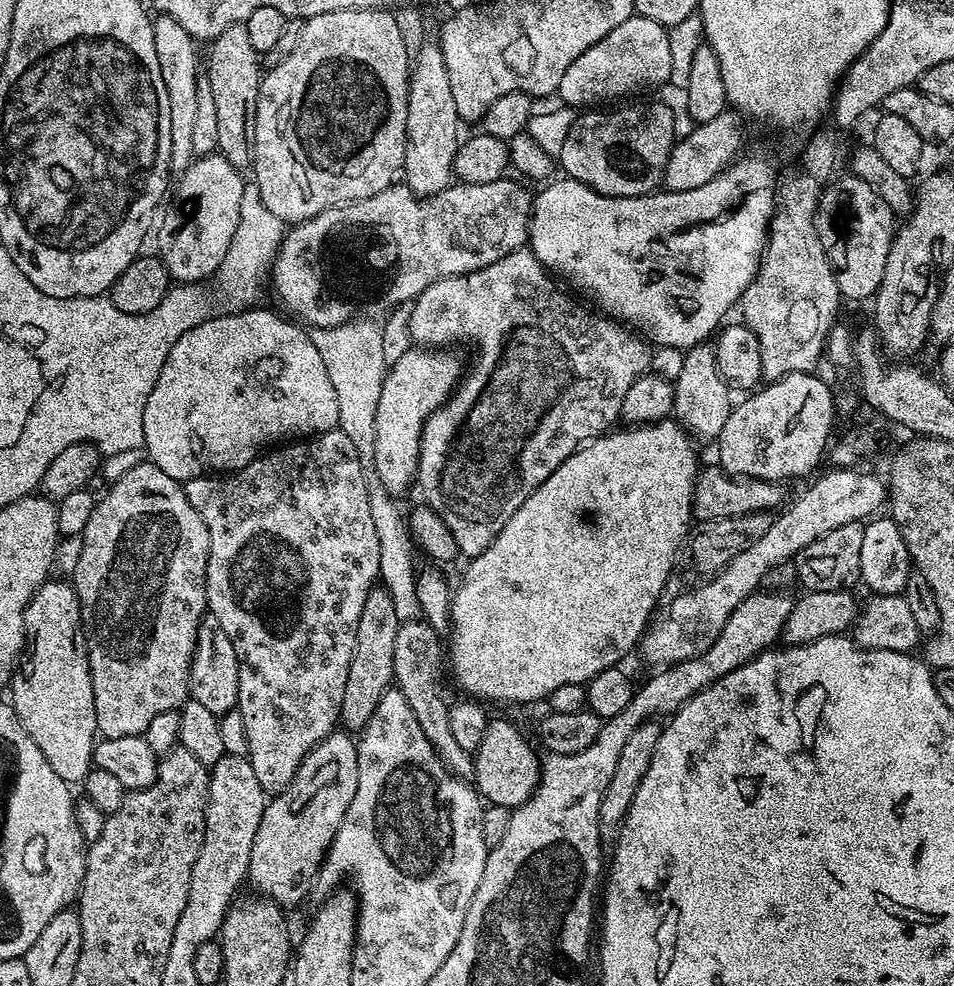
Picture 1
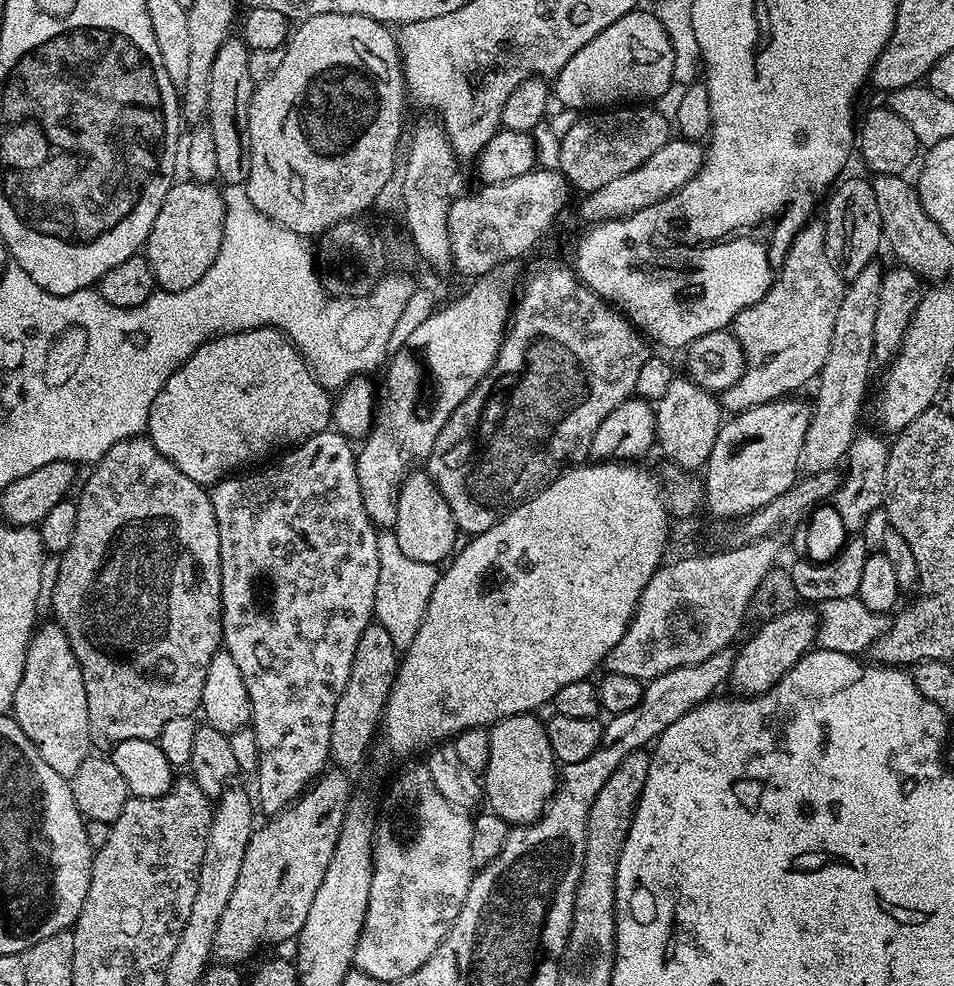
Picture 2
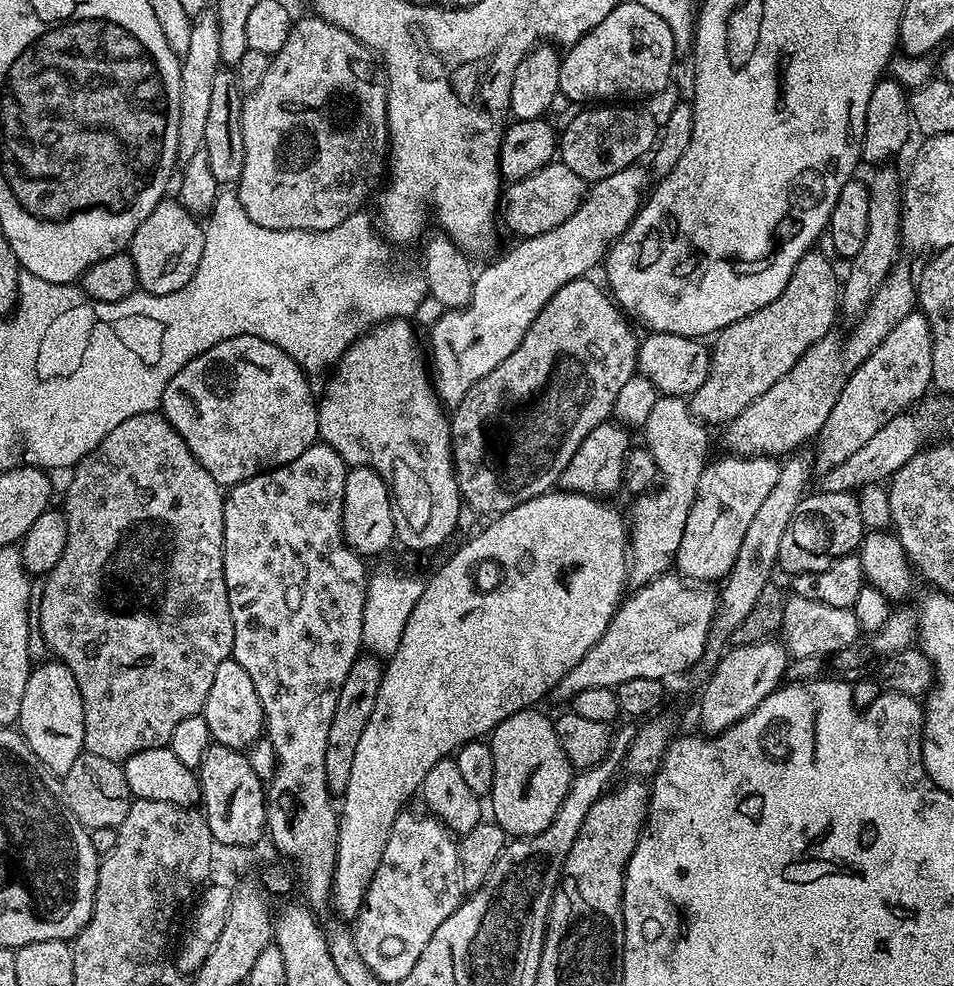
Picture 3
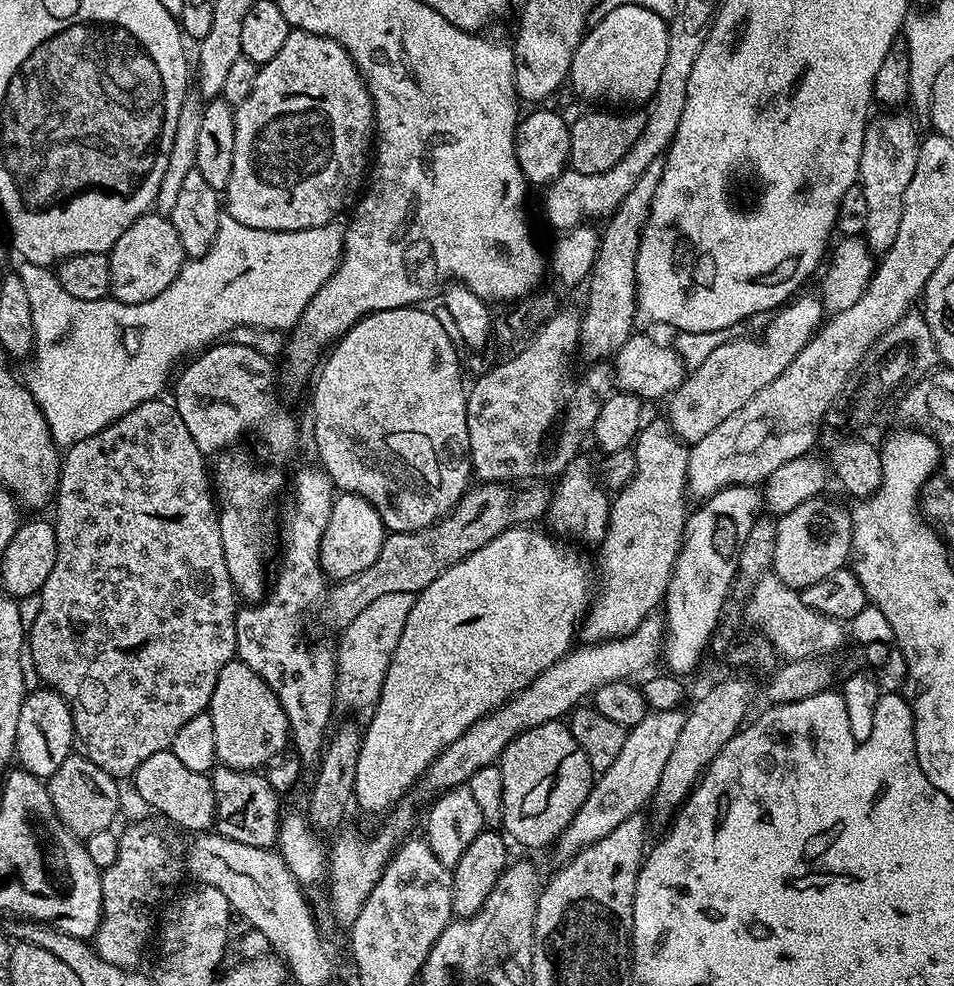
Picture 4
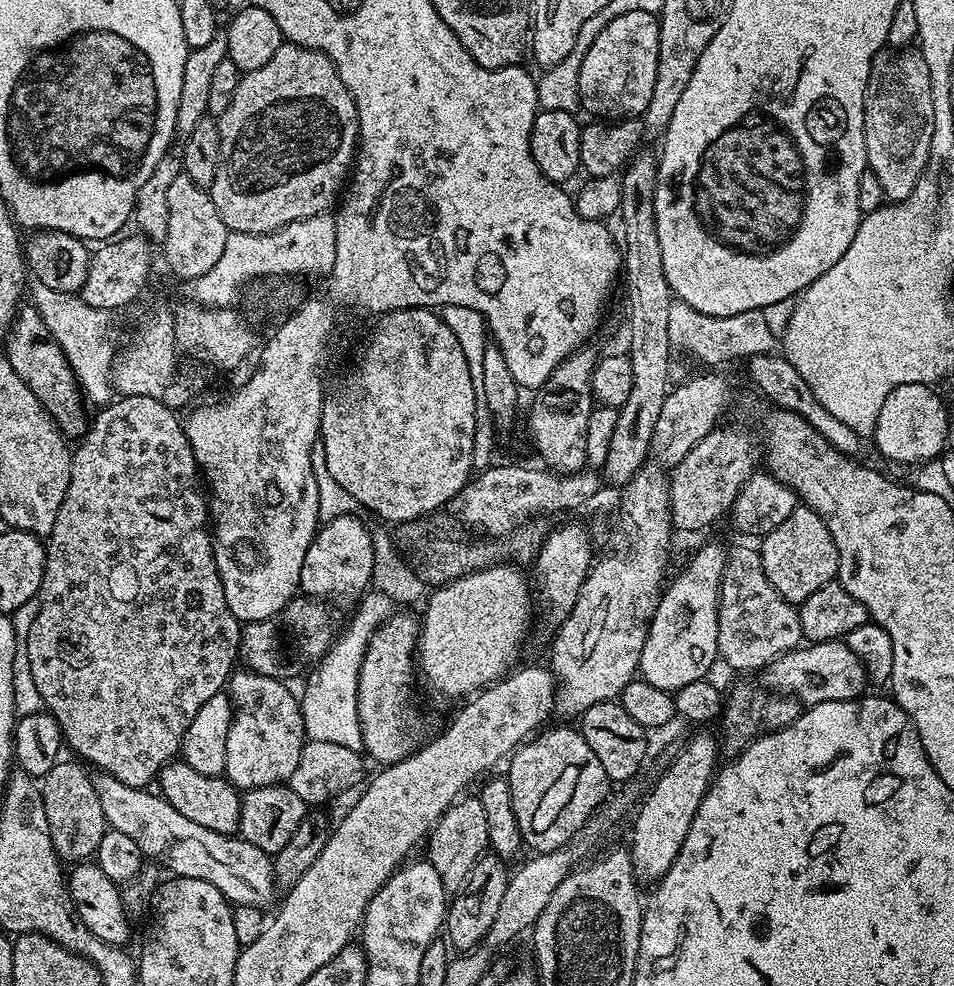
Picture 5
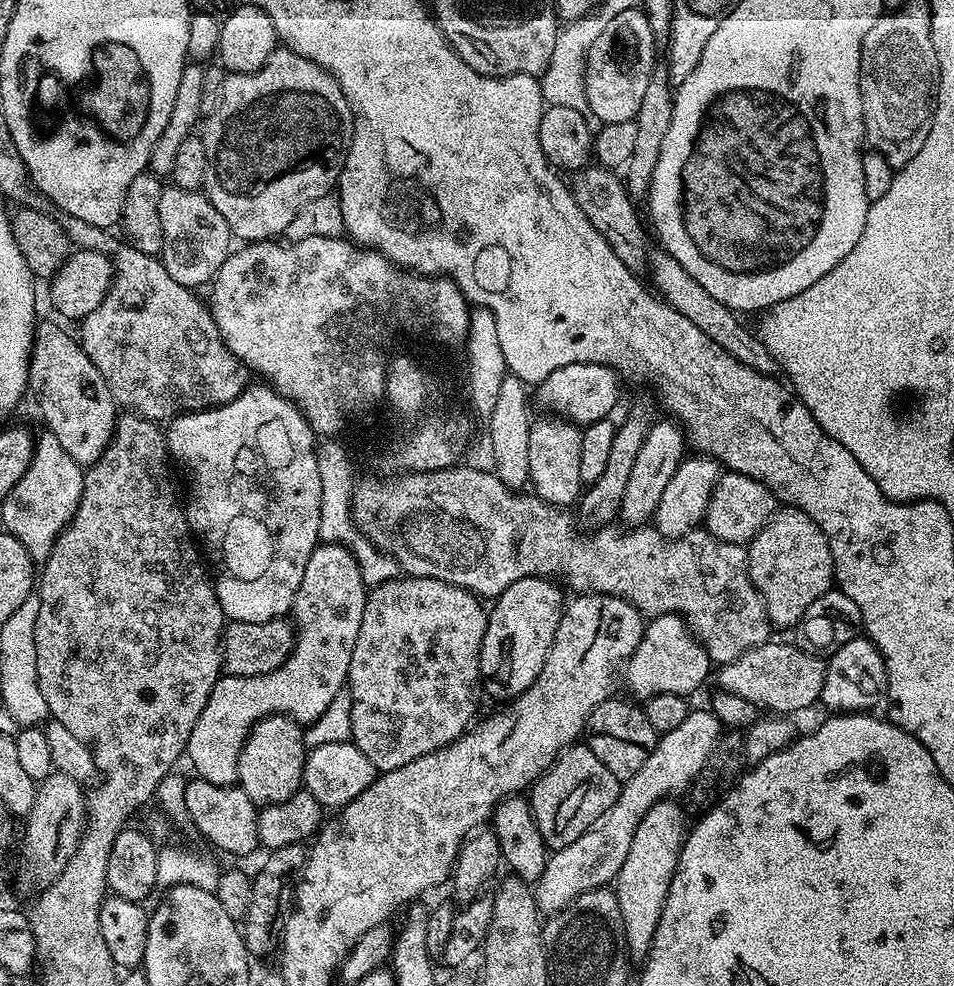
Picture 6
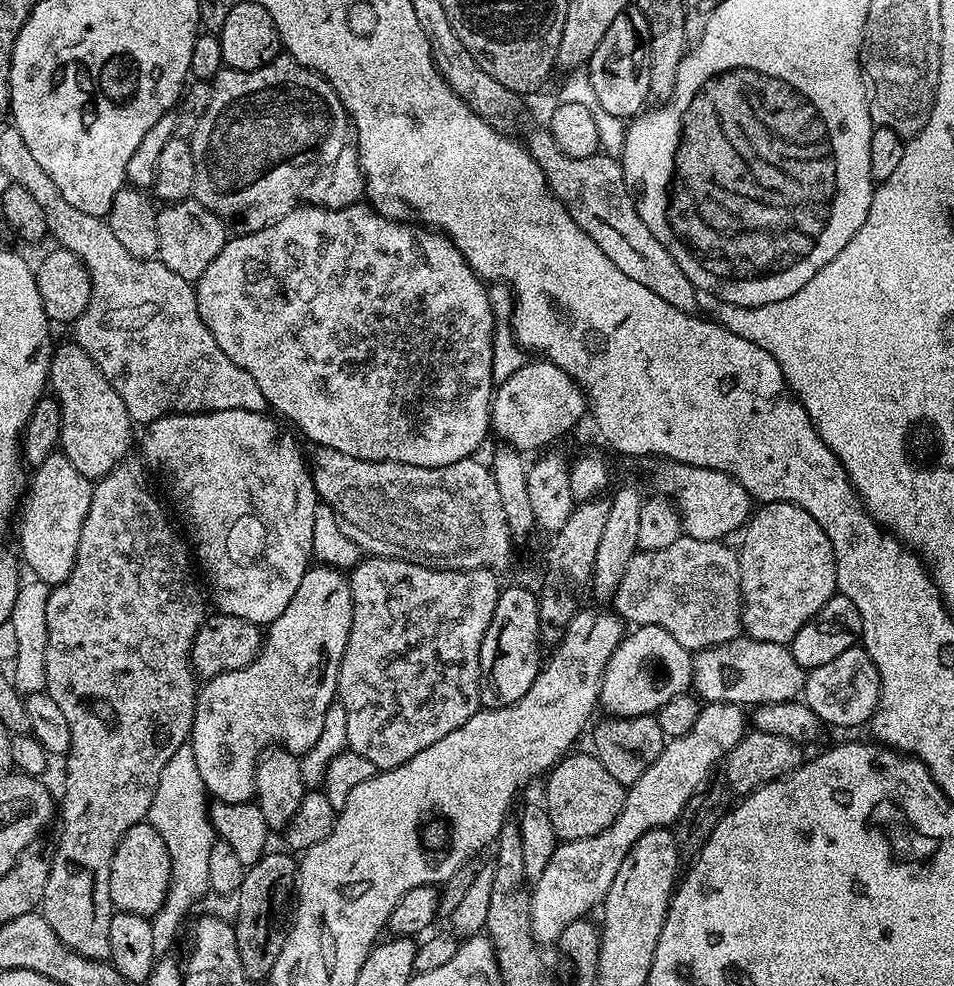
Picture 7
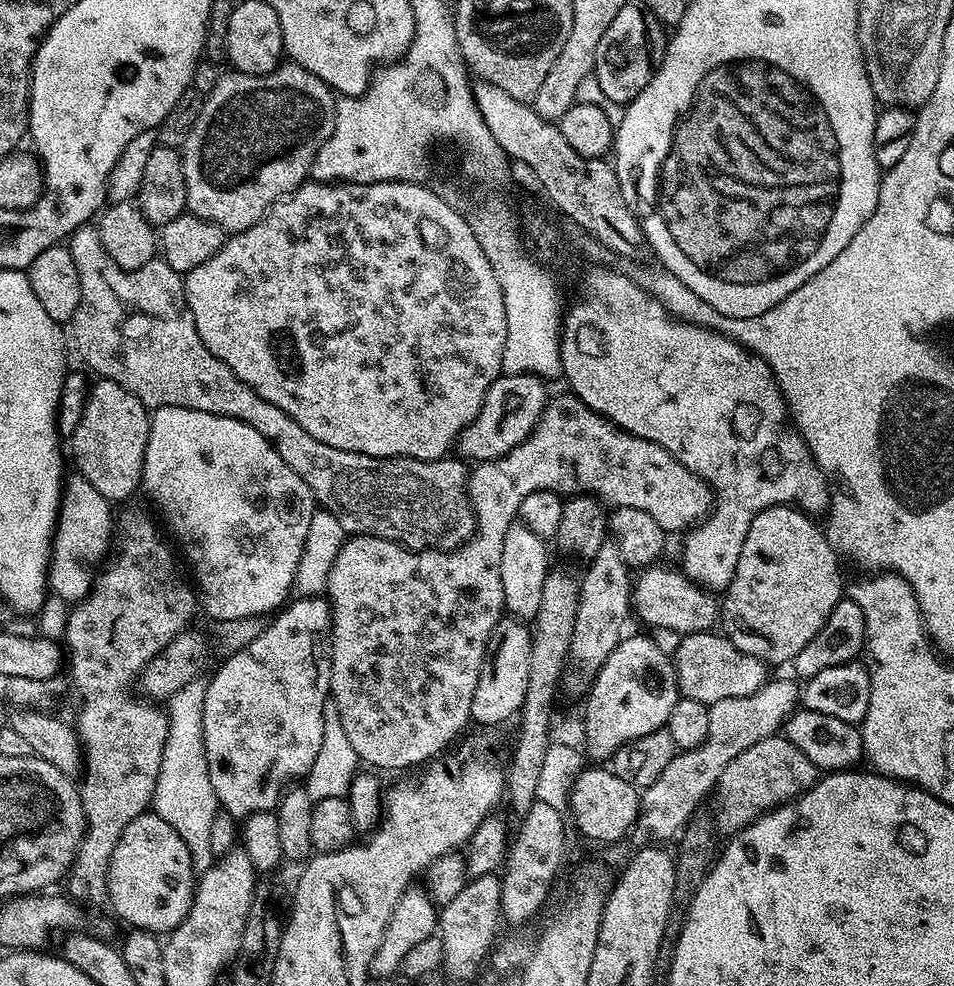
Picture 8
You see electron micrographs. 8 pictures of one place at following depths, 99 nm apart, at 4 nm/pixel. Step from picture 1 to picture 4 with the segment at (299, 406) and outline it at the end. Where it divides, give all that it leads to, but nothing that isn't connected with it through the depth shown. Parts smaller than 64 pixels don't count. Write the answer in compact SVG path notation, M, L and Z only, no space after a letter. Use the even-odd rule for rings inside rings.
M216 342L203 349L183 365L184 373L175 377L174 403L178 414L182 414L182 422L186 422L186 430L190 430L190 438L194 438L200 452L220 454L231 449L228 447L235 440L257 432L270 455L295 453L298 423L276 393L275 366L248 344L224 343L228 342Z

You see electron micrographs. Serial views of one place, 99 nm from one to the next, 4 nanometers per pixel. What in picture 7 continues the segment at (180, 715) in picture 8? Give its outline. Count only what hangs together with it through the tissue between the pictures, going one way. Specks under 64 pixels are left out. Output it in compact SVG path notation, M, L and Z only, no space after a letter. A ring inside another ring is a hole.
M185 746L176 751L174 758L166 762L162 770L162 778L158 790L154 794L154 802L150 802L150 810L146 817L147 823L151 824L154 830L166 842L166 848L172 859L172 881L168 887L166 902L161 906L156 915L151 917L152 929L154 930L154 950L157 957L169 955L173 951L172 943L180 932L180 923L188 916L188 911L210 892L210 850L217 842L215 828L212 827L210 819L210 797L204 783L202 774L198 774L198 762L194 762L194 754L191 747Z

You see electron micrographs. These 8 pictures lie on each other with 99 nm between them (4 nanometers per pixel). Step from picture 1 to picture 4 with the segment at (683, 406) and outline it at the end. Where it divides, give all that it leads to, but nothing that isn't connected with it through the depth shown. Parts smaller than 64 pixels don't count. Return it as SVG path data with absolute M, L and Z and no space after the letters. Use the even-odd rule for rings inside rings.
M667 419L650 420L636 435L634 478L610 500L608 529L598 545L604 589L595 593L582 621L582 636L589 644L629 636L661 607L672 568L676 565L676 555L684 541L684 524L690 515L690 448L672 431Z

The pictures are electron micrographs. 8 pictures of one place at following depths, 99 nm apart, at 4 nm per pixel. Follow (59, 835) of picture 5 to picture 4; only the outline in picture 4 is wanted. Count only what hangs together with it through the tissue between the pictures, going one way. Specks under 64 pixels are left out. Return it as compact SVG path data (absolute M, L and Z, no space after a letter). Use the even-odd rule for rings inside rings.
M83 754L68 756L66 762L62 762L62 766L58 766L58 770L54 770L54 774L47 777L46 783L50 798L56 807L56 816L70 829L73 836L87 838L99 832L109 831L113 827L112 823L120 812L120 788L116 785L119 784L117 777L106 774L102 766L94 766L94 762L90 762L87 756Z

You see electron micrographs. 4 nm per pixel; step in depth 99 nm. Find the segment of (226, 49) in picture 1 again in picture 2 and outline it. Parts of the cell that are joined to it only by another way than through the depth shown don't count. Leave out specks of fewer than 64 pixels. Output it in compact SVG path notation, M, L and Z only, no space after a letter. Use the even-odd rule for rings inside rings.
M229 38L218 46L214 67L210 69L210 102L206 122L214 134L214 151L218 157L218 177L224 184L244 184L250 174L248 141L248 107L254 85L250 78L249 47L240 38Z

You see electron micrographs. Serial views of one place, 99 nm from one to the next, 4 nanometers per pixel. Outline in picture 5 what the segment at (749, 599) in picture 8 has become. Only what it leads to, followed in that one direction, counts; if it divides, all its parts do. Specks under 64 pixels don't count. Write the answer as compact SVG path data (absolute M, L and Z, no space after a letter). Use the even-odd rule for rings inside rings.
M797 506L790 518L782 522L782 526L763 537L761 544L764 545L759 545L758 551L766 578L770 586L774 586L774 590L778 590L782 598L786 598L786 602L798 606L806 598L810 598L810 594L814 594L818 586L831 584L837 579L838 550L834 546L830 530L826 530L826 522L822 522L822 518L818 518L814 510Z

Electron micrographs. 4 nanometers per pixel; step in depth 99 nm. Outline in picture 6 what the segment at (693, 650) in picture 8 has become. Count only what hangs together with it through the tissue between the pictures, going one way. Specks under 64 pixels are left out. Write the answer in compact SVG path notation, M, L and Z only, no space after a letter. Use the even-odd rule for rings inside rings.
M769 642L751 648L746 654L742 654L734 662L719 665L716 676L719 691L738 694L738 698L746 698L746 702L754 702L756 707L767 710L772 714L796 714L798 712L816 704L819 701L822 682L825 681L825 661L815 653L807 652L795 643L775 644Z

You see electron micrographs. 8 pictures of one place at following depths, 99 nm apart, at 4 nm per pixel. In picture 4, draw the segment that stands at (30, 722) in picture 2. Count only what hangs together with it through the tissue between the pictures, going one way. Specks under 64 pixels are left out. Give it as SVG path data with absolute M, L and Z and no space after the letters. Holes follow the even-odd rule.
M40 686L36 691L29 691L25 695L22 702L22 710L18 710L18 734L16 735L15 755L18 764L20 760L19 767L23 771L41 778L52 776L54 770L58 770L58 766L62 766L62 762L66 762L66 758L73 755L75 740L76 731L74 730L74 722L72 721L72 711L68 703L60 695L53 692L47 686Z

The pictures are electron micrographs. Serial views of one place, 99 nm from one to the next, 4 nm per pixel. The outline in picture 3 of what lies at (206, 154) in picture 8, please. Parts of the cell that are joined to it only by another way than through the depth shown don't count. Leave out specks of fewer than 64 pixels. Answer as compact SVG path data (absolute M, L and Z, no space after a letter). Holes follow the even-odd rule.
M319 18L312 20L297 19L290 30L290 38L286 38L286 46L278 50L270 62L270 70L265 80L259 84L258 90L244 96L244 105L240 121L242 122L242 146L244 147L244 165L238 185L238 199L246 214L258 226L266 226L270 230L306 230L321 232L330 230L350 214L361 211L372 191L377 191L376 183L381 183L386 172L388 158L388 82L386 73L378 63L377 57L358 38L354 38L338 26Z

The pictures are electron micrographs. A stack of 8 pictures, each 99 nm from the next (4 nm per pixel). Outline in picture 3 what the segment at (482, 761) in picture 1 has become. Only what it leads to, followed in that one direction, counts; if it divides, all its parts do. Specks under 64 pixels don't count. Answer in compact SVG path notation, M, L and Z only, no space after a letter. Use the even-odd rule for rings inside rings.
M530 707L514 713L490 734L494 754L490 816L512 838L536 836L546 830L572 791L574 769L566 758L566 750L562 750L562 742L558 742L555 723L536 711L540 710Z

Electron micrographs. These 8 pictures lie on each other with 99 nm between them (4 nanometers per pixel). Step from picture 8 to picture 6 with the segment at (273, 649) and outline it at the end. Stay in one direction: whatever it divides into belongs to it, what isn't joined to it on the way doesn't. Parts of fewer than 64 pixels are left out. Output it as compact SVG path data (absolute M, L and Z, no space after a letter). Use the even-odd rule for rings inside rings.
M317 544L310 554L310 562L306 562L306 574L302 574L302 582L298 582L298 594L292 603L290 616L294 621L294 643L284 665L261 676L221 675L214 690L210 690L206 707L202 709L202 714L198 714L194 730L190 730L186 749L186 760L192 763L196 771L193 773L199 779L215 784L235 785L242 746L250 730L262 718L287 714L297 724L307 726L326 714L326 706L334 702L338 693L345 691L348 683L350 654L354 654L354 642L358 642L358 630L362 630L362 610L367 601L366 585L358 570L358 562L354 562L354 554L337 544Z

